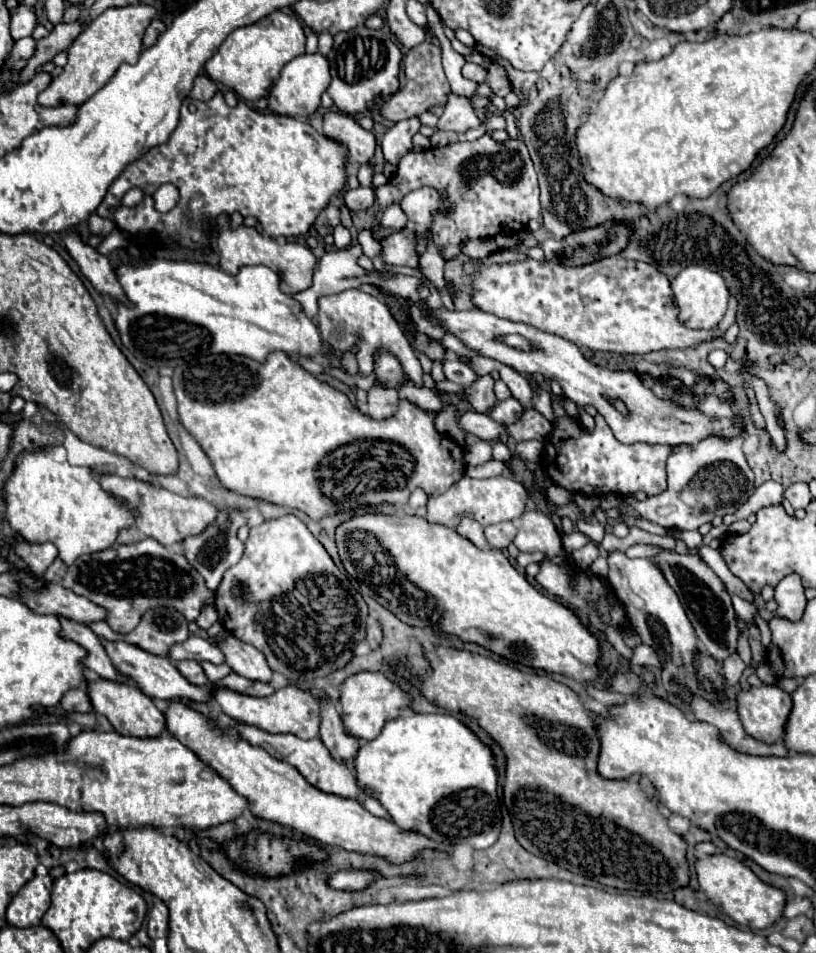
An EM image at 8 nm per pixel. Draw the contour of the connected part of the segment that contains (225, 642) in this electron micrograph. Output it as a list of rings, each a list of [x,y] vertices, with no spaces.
[[[223,629],[223,639],[215,641],[215,645],[223,651],[225,663],[241,677],[253,679],[253,681],[271,681],[271,667],[267,665],[261,651],[257,651],[253,645],[247,645],[239,641],[235,635],[231,635],[227,629]]]

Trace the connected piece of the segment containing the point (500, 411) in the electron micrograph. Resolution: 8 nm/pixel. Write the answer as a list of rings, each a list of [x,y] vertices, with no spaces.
[[[511,397],[507,401],[501,401],[489,415],[491,415],[493,421],[497,421],[501,425],[513,425],[515,421],[519,421],[519,417],[523,415],[523,411],[525,409],[521,407],[521,403],[515,397]]]

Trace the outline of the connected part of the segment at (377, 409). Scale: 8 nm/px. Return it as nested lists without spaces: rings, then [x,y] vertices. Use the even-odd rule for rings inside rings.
[[[377,385],[371,387],[367,411],[373,419],[387,419],[387,417],[395,415],[397,405],[399,405],[399,395],[395,389],[383,389]]]

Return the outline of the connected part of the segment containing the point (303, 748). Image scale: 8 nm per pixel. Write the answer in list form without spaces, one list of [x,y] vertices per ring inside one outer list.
[[[239,725],[237,731],[241,733],[243,739],[247,739],[253,745],[263,747],[265,751],[269,751],[269,755],[283,759],[287,763],[291,763],[295,769],[299,769],[299,773],[319,791],[323,793],[331,793],[331,795],[339,795],[339,797],[347,797],[347,799],[361,799],[361,789],[357,787],[355,779],[353,779],[353,771],[349,771],[349,767],[343,761],[337,761],[331,757],[329,749],[323,745],[323,741],[319,737],[315,739],[299,739],[297,735],[273,735],[267,731],[261,731],[257,727],[251,725]]]

